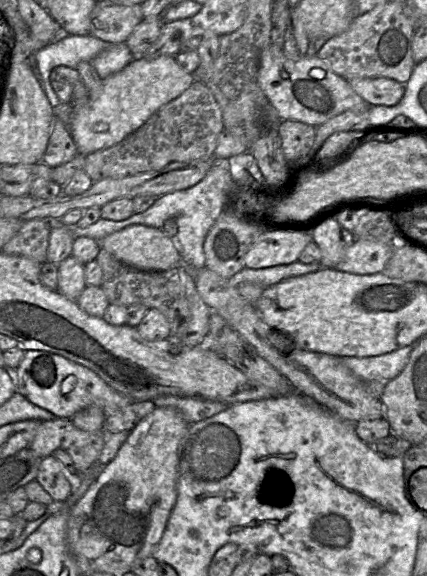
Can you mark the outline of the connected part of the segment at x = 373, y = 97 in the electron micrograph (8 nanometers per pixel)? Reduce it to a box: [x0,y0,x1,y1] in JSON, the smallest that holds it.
[346,78,405,106]

